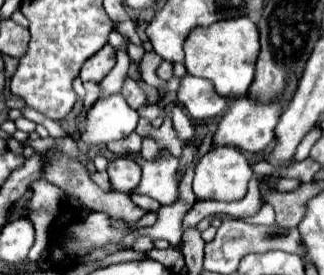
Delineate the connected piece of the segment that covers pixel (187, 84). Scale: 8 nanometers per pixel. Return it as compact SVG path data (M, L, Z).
M185 76L181 80L179 98L183 108L189 112L191 118L215 118L225 112L227 98L219 96L213 90L213 84L205 78L197 76Z

